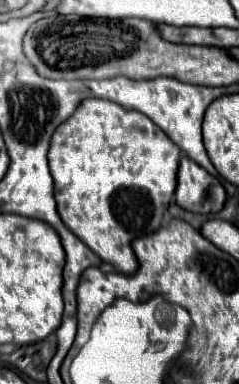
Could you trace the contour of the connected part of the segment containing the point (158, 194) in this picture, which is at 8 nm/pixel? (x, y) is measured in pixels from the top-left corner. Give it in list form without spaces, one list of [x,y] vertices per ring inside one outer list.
[[[85,99],[77,111],[57,127],[51,149],[49,169],[55,179],[55,201],[63,223],[95,251],[105,263],[111,263],[121,273],[135,273],[139,263],[131,249],[131,241],[151,235],[161,227],[163,215],[177,187],[177,169],[181,149],[143,113],[125,109],[107,99]]]

